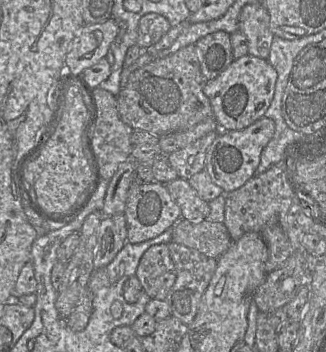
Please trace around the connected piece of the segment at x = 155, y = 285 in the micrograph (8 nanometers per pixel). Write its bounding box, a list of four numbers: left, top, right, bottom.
[135,244,175,300]

